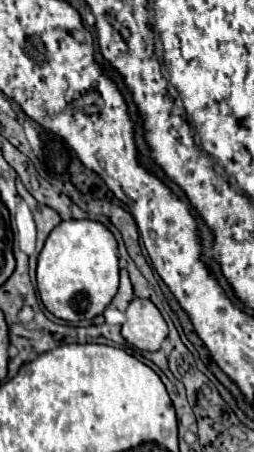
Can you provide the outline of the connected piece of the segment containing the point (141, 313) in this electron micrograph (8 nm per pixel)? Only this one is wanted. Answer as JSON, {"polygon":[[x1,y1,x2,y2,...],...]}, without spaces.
{"polygon":[[135,298,125,310,125,324,121,336,139,350,159,350,167,338,167,322,151,300]]}

